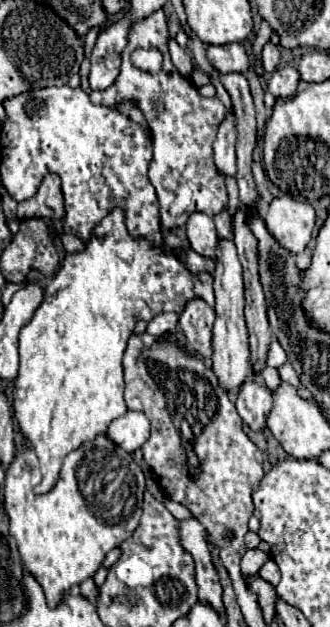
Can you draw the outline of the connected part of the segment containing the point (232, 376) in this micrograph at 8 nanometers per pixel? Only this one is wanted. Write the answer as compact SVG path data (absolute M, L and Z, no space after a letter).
M219 240L217 244L217 268L213 274L215 282L215 326L213 326L213 372L219 378L219 384L235 396L237 388L245 382L247 374L251 372L249 360L249 346L247 346L247 326L243 318L245 308L245 294L243 294L243 278L241 278L241 264L237 260L235 244L229 240Z

